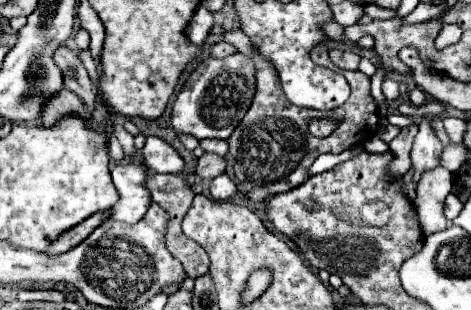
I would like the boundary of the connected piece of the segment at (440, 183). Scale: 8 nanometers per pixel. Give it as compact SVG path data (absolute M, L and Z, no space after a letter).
M438 166L432 170L426 170L418 182L416 188L416 212L420 216L422 232L428 236L432 232L440 232L448 226L448 220L444 216L444 200L452 192L452 172Z

